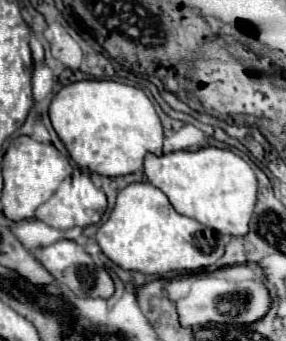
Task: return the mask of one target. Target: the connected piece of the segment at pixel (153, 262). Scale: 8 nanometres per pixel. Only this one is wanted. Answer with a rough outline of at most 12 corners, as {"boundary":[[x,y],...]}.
{"boundary":[[151,183],[119,191],[96,241],[121,269],[199,271],[219,235]]}

